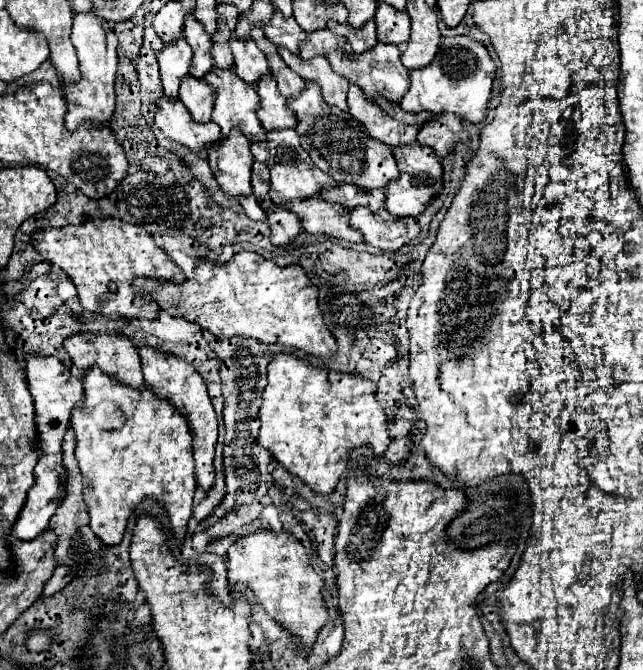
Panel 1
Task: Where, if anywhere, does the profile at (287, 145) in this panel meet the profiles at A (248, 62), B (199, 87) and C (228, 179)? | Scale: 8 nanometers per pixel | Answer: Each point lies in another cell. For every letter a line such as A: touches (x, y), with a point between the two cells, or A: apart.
A: apart
B: apart
C: touches (251, 151)

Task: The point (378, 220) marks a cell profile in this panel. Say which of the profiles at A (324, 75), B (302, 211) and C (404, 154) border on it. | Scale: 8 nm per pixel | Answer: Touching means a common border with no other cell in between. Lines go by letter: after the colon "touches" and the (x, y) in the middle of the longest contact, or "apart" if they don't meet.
A: apart
B: touches (355, 227)
C: touches (397, 215)

